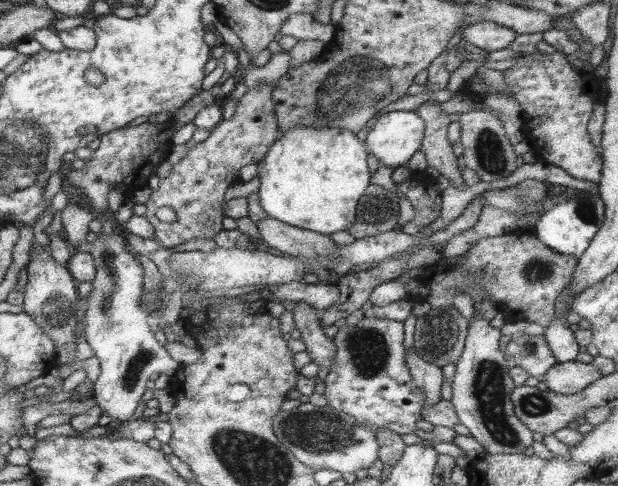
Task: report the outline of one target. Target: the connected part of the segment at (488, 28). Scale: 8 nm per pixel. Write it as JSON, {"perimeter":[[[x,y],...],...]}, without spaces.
{"perimeter":[[[479,21],[479,23],[473,23],[471,27],[463,29],[461,31],[463,35],[463,43],[471,43],[479,49],[485,49],[485,51],[499,51],[499,49],[507,49],[517,33],[513,29],[507,29],[503,25],[497,25],[493,21]]]}

